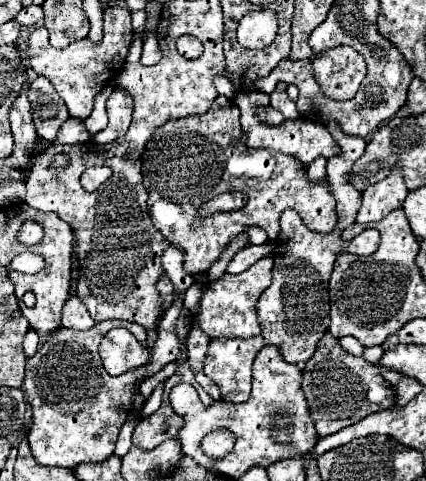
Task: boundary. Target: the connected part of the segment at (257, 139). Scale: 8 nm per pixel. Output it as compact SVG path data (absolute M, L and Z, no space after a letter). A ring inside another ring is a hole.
M254 91L254 93L238 93L234 97L234 103L238 105L242 117L242 131L246 131L248 135L248 141L246 145L252 147L252 149L272 149L272 151L278 151L278 153L286 153L294 159L298 159L304 167L308 167L314 159L318 157L334 157L334 155L340 155L340 147L338 143L332 139L332 135L328 133L328 129L322 125L322 123L314 123L314 121L308 121L308 119L286 119L282 125L278 127L270 127L270 125L264 125L256 119L254 115L254 105L268 105L268 95L266 93L260 93L260 91Z

